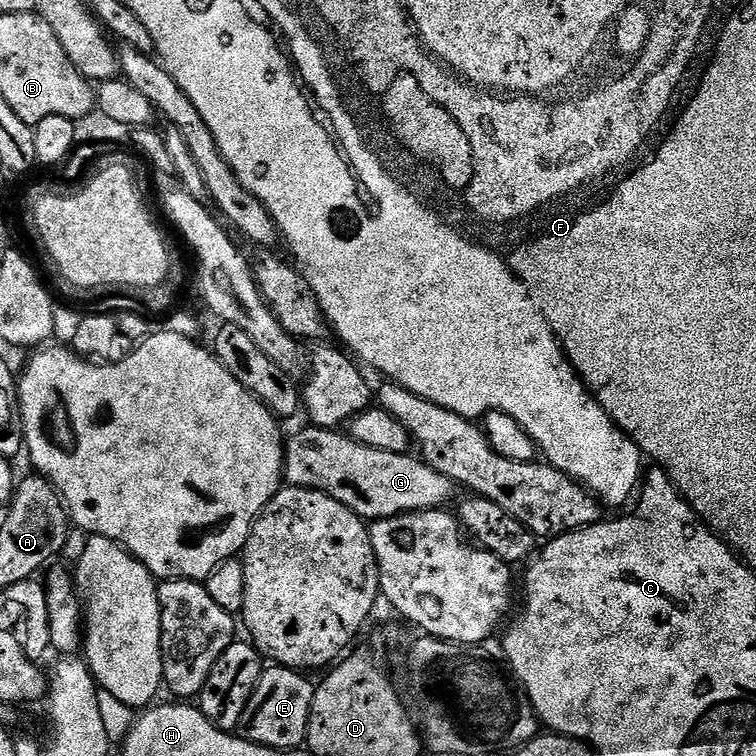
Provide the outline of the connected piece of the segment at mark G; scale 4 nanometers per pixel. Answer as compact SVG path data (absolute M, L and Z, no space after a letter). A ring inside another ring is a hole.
M308 426L305 432L300 432L296 437L289 439L284 454L283 479L293 488L313 488L319 492L327 492L338 502L345 504L350 511L368 522L389 520L392 516L402 516L406 512L426 512L440 510L452 496L454 482L438 470L425 464L423 459L403 452L387 452L359 444L351 435L340 430L329 430Z

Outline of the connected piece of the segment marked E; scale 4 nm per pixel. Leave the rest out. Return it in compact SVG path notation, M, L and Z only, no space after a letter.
M272 666L258 678L252 691L252 701L248 703L250 715L246 720L246 736L253 744L283 750L296 748L299 744L301 747L307 741L314 684L304 676L307 675L301 674L295 668Z

